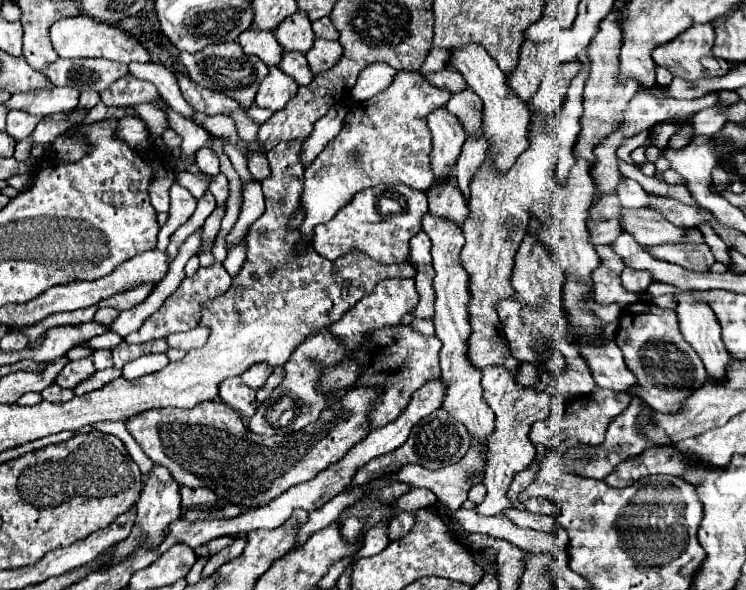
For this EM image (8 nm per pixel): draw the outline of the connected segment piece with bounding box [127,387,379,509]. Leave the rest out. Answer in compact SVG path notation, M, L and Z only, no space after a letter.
M357 387L347 393L339 403L335 403L331 409L323 411L317 423L307 425L305 429L291 433L291 435L275 435L275 437L265 437L265 435L255 435L251 433L245 425L239 413L235 409L227 407L221 401L205 401L189 411L185 409L175 409L175 407L165 407L165 409L151 409L145 411L137 417L131 417L127 421L129 433L135 437L135 441L141 445L143 453L157 465L163 465L171 471L171 475L181 483L191 489L199 487L209 487L215 489L215 495L245 507L245 509L255 509L259 505L271 503L275 497L291 489L293 485L311 481L319 471L327 469L331 463L339 461L355 443L367 437L369 433L369 419L367 413L371 409L371 403L375 401L377 389L369 387Z

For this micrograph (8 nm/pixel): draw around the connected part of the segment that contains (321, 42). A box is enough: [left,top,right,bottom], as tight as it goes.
[305,39,343,75]

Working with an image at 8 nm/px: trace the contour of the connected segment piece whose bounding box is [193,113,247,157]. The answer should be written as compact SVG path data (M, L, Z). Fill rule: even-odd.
M195 113L193 117L195 117L195 121L197 121L203 129L207 129L213 137L227 137L229 143L235 143L235 145L243 151L243 155L247 157L247 147L243 145L243 141L239 141L239 133L237 133L235 121L233 121L231 117L225 117L225 115L207 117L207 115L203 115L203 113Z

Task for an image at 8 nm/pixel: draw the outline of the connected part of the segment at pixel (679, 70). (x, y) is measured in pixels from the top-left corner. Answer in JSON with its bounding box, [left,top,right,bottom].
[653,25,729,81]

